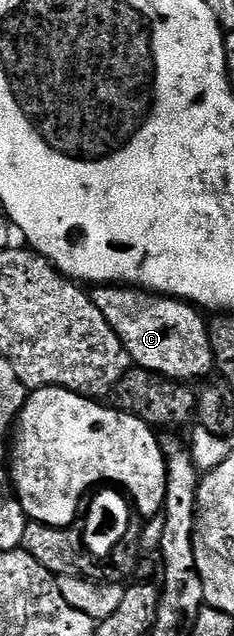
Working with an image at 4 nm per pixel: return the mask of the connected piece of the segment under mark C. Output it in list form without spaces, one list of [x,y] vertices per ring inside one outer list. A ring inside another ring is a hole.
[[[123,284],[98,287],[93,301],[101,308],[101,316],[109,320],[113,332],[117,332],[138,369],[151,370],[184,384],[198,383],[215,370],[208,323],[203,323],[204,315],[190,302]]]

